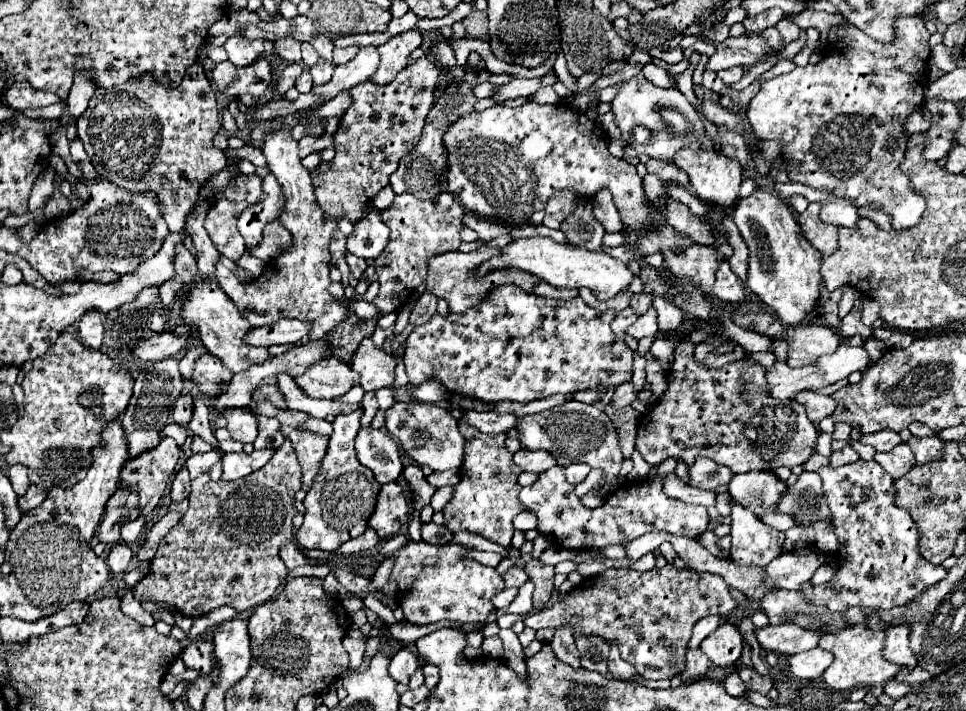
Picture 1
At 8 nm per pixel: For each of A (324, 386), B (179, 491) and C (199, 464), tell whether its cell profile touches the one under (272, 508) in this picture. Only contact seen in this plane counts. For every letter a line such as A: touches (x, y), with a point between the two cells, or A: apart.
A: apart
B: touches (189, 489)
C: touches (199, 475)

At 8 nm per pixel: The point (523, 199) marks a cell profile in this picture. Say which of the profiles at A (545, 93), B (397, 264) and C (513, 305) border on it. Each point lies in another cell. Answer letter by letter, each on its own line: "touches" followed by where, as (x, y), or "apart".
A: touches (545, 104)
B: touches (458, 201)
C: apart

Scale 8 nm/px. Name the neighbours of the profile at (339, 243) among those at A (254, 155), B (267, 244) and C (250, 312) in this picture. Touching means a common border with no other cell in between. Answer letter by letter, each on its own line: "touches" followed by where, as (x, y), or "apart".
A: apart
B: apart
C: touches (329, 246)

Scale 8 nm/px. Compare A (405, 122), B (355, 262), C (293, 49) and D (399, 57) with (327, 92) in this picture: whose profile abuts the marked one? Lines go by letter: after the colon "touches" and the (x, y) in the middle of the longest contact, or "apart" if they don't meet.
A: touches (357, 83)
B: apart
C: apart
D: touches (378, 64)

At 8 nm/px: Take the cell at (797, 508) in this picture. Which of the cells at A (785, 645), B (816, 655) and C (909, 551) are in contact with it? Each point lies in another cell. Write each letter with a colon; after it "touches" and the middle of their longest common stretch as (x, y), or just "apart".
A: apart
B: apart
C: touches (825, 500)

